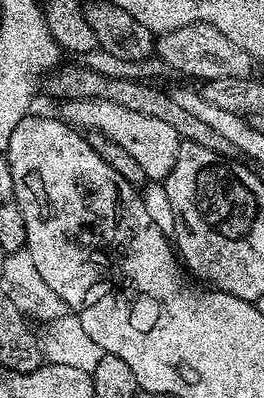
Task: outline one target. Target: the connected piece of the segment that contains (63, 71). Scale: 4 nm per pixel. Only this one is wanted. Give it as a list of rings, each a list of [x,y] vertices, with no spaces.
[[[59,66],[50,72],[44,83],[44,91],[50,95],[55,95],[58,101],[68,99],[107,99],[116,101],[116,105],[124,105],[124,109],[132,109],[132,113],[144,113],[144,117],[157,117],[159,121],[165,121],[176,129],[179,140],[187,139],[196,141],[196,145],[204,145],[204,149],[212,149],[212,153],[223,157],[230,157],[235,154],[234,146],[225,137],[220,137],[220,133],[215,133],[205,121],[200,121],[192,117],[192,113],[180,105],[176,105],[173,94],[161,91],[158,87],[149,87],[138,79],[116,79],[101,70],[93,71],[90,67],[65,67]]]

